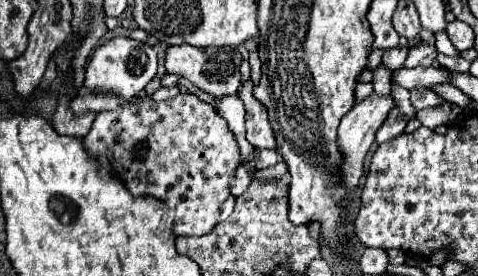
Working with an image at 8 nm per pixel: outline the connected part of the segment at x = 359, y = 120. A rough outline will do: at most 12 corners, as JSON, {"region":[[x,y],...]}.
{"region":[[375,91],[341,119],[347,201],[359,189],[375,131],[395,107]]}

